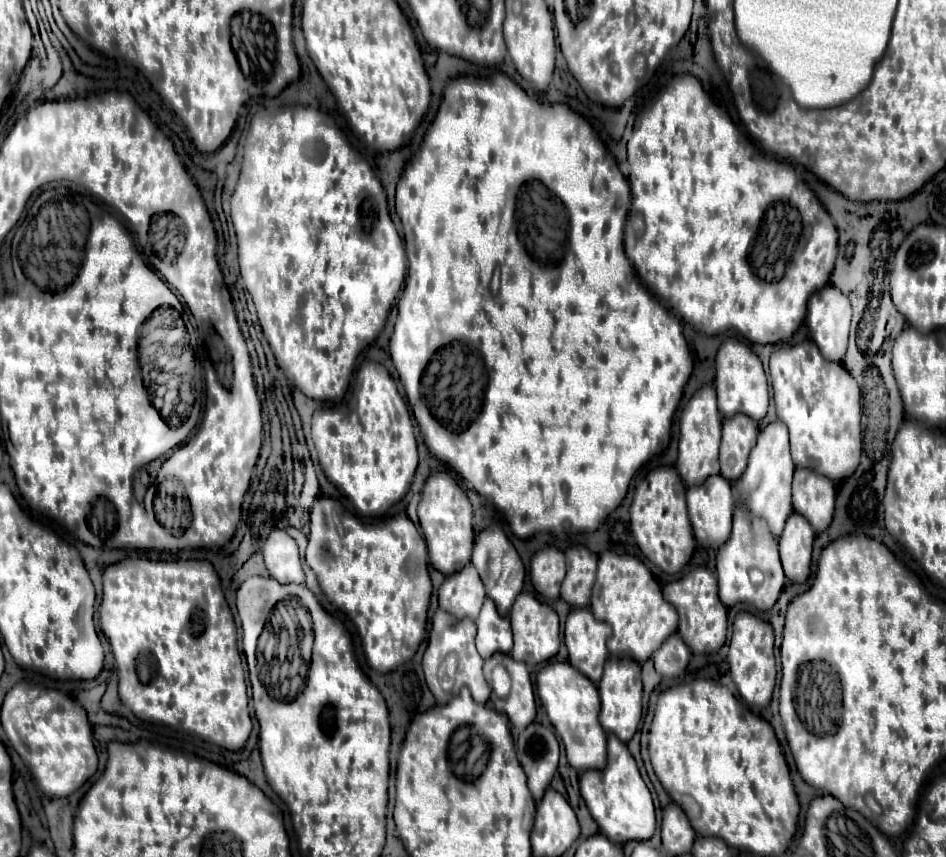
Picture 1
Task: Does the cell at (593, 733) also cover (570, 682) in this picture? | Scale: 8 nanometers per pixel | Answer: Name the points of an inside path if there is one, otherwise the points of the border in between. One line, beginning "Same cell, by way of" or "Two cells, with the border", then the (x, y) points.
Same cell, by way of (588, 737), (574, 731)

